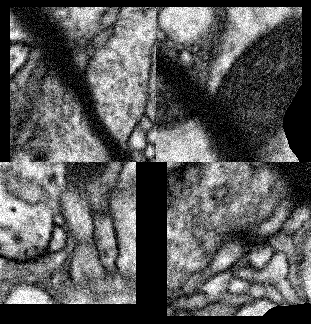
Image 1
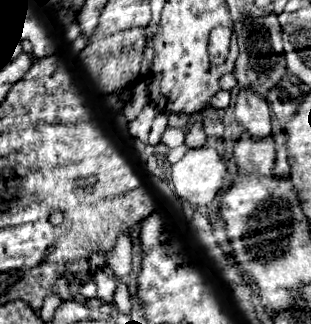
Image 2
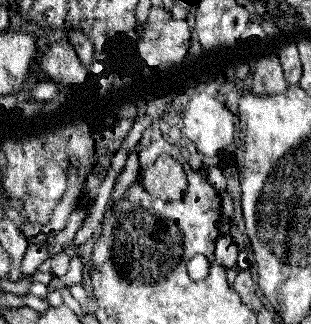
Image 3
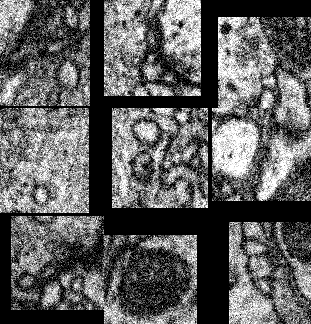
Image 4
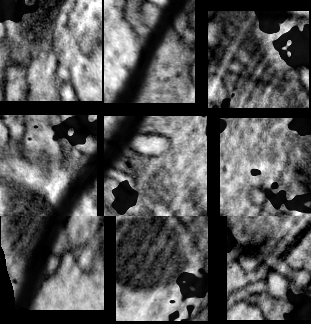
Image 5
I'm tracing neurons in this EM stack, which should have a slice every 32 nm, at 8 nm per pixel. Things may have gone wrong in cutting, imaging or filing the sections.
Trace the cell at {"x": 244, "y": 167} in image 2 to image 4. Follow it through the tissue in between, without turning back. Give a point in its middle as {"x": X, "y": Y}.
{"x": 294, "y": 113}

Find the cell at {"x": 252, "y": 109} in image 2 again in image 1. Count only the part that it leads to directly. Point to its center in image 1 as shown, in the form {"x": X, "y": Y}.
{"x": 79, "y": 218}

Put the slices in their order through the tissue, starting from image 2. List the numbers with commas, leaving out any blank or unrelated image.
2, 4, 5, 1, 3

